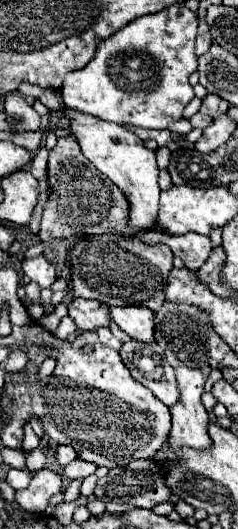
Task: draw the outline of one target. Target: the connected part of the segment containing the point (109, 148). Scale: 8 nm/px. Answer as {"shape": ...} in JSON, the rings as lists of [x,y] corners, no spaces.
{"shape":[[[63,110],[65,118],[71,124],[71,132],[77,138],[79,146],[83,148],[83,154],[87,160],[103,172],[111,182],[115,182],[123,194],[127,196],[131,204],[129,212],[129,224],[133,228],[153,228],[157,220],[157,210],[159,210],[159,184],[157,184],[157,162],[155,162],[155,152],[147,150],[143,146],[143,140],[137,138],[129,128],[107,122],[89,114],[79,114],[75,110]]]}

